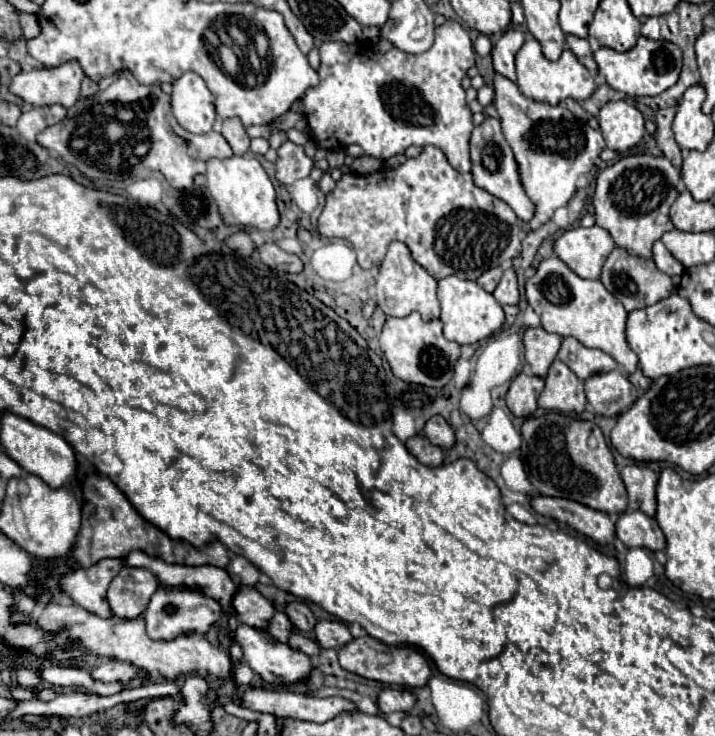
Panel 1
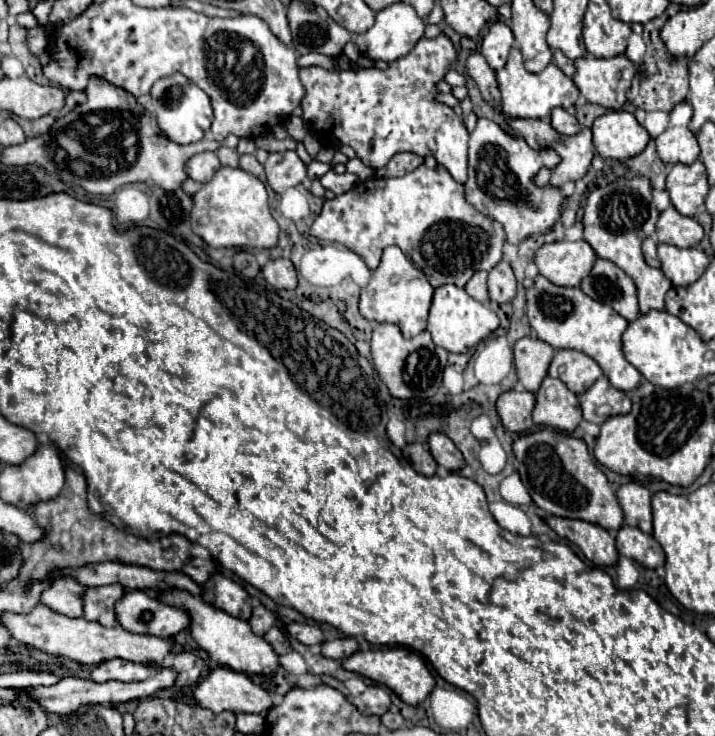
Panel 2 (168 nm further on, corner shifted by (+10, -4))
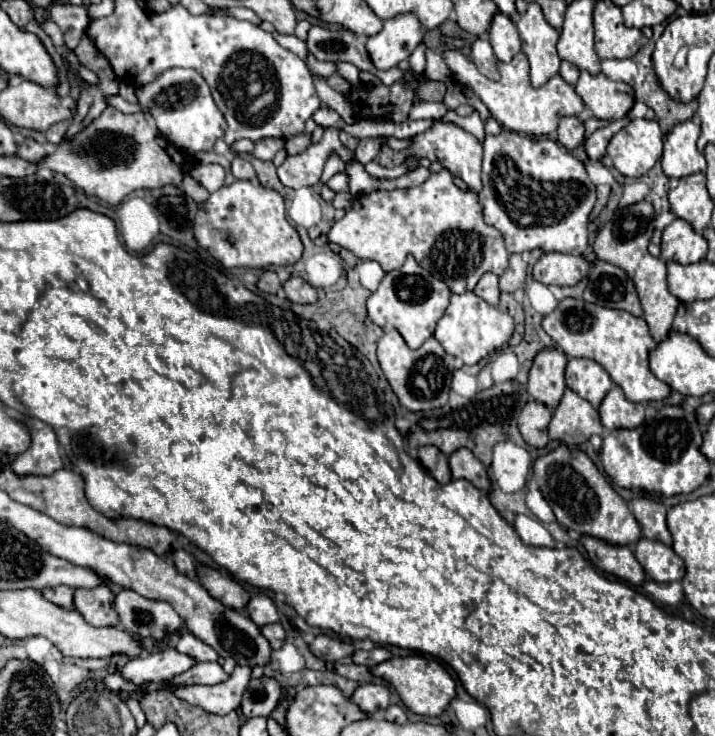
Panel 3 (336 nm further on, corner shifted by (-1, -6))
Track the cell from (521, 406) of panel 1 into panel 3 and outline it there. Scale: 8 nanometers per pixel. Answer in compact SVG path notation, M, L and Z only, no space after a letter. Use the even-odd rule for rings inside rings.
M529 401L523 407L523 411L519 413L517 427L519 427L519 433L523 435L523 439L529 447L545 447L547 445L549 419L551 419L551 409L543 403Z

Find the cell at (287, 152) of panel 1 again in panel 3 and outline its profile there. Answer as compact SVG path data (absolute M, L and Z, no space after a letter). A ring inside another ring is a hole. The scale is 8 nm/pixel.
M327 129L323 139L317 145L307 147L303 153L287 157L281 167L277 167L277 175L285 187L299 189L307 185L317 185L325 167L325 161L331 153L339 153L341 159L347 163L353 153L347 151L341 141L339 133L335 129Z

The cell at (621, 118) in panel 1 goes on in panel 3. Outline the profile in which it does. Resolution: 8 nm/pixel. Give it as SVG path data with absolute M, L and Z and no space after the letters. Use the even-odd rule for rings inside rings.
M631 119L607 145L607 155L619 173L627 177L645 175L663 153L663 131L657 121Z

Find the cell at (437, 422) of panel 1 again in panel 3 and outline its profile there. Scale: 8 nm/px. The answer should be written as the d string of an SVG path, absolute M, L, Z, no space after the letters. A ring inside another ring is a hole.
M459 447L459 451L453 451L449 455L449 467L453 479L467 479L475 487L489 491L489 477L483 463L479 463L479 459L475 459L475 455L467 451L467 447Z

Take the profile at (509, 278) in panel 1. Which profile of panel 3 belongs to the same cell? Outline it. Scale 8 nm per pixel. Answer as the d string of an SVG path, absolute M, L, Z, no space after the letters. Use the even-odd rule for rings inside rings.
M513 253L507 271L499 277L499 289L503 293L515 293L517 289L525 287L525 277L527 277L527 263L521 259L519 253Z

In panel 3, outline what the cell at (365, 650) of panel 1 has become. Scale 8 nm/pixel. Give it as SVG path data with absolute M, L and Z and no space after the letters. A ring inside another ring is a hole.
M407 655L407 657L391 657L371 669L373 675L385 679L391 683L397 693L401 695L401 701L407 709L419 715L437 717L443 713L443 709L449 705L449 701L455 697L455 681L447 673L447 669L429 655Z

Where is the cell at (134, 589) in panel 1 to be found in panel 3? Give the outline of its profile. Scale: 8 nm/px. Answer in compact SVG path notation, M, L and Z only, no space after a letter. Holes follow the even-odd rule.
M107 585L95 589L75 589L75 609L95 627L117 625L119 617L113 609L115 593Z

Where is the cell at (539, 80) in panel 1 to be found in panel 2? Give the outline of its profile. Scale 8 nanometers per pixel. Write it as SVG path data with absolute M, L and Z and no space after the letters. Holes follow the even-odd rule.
M516 47L510 49L508 63L500 71L496 71L496 81L498 81L498 89L500 89L498 109L508 119L546 119L546 117L550 117L550 111L554 107L568 109L576 103L576 99L580 95L580 91L576 89L572 79L564 77L564 73L560 73L560 69L556 69L556 65L552 65L552 63L538 75L528 73L522 65L522 53Z

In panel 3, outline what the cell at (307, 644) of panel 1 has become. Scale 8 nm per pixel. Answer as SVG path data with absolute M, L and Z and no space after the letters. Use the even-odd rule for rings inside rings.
M279 623L261 627L261 633L269 639L269 643L271 643L273 649L281 649L285 645L285 631L283 631L283 627Z

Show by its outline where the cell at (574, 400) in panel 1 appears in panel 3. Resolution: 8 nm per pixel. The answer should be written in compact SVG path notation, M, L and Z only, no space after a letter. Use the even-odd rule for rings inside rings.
M565 389L559 405L553 409L549 437L577 447L585 443L591 435L601 435L601 431L603 425L597 409L575 391Z

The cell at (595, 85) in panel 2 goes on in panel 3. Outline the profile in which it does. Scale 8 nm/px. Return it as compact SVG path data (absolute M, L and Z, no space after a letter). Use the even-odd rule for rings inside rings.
M581 71L575 91L597 119L615 121L627 117L635 103L633 87L629 83L611 81L603 73L589 75L589 71Z

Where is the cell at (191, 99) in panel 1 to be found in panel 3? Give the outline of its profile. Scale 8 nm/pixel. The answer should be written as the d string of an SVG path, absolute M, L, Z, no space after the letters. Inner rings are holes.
M169 69L153 83L139 87L137 97L139 105L153 115L161 135L177 145L187 157L211 151L215 141L225 133L227 123L223 113L217 109L205 79L195 69Z

